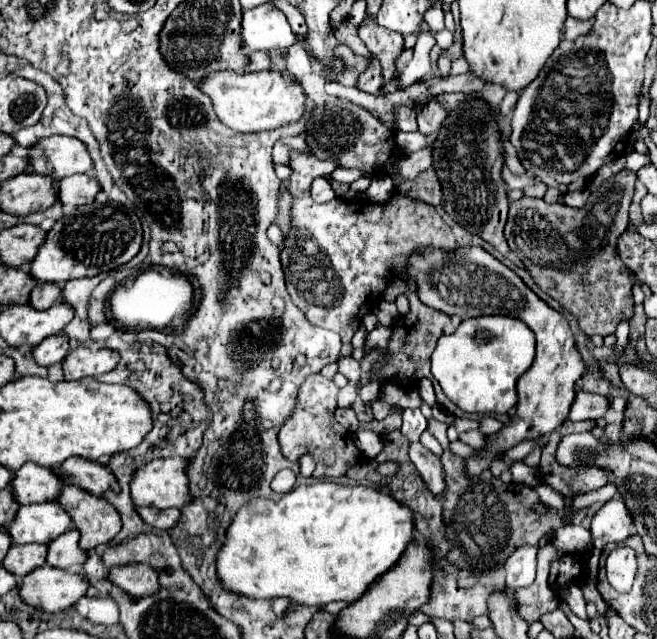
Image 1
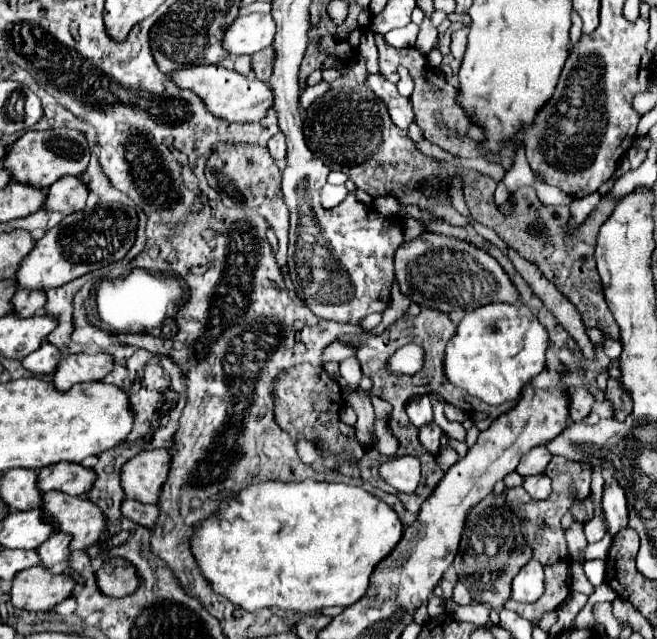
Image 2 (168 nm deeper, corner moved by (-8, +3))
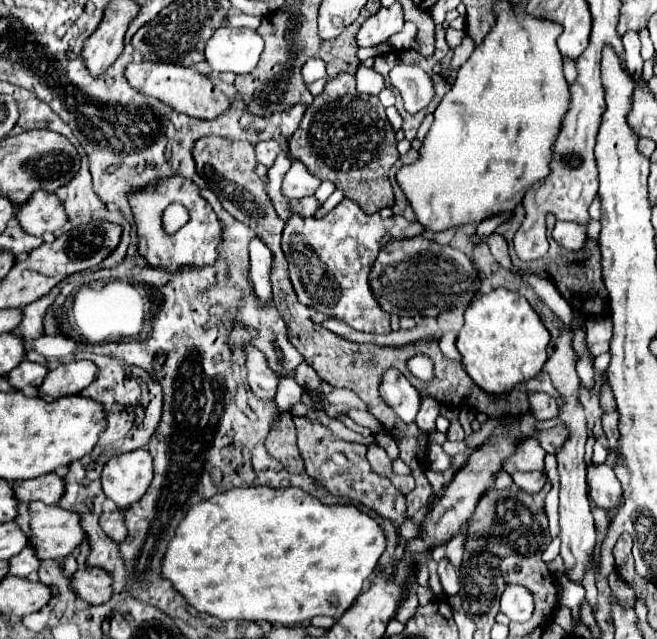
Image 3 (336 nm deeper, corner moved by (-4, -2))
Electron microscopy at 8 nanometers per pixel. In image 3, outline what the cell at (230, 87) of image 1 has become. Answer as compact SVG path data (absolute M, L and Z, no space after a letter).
M150 60L130 62L124 70L124 76L126 76L128 84L134 90L138 90L140 94L156 98L162 104L170 106L172 110L194 116L194 118L210 120L210 118L216 118L218 114L222 114L230 106L228 96L220 88L216 88L204 74L200 74L192 68L186 68L186 66L168 64L168 62L150 62Z

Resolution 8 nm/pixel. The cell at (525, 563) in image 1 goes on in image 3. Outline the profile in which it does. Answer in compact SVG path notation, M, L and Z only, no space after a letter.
M506 586L500 598L500 612L512 622L524 622L532 616L534 598L524 586Z

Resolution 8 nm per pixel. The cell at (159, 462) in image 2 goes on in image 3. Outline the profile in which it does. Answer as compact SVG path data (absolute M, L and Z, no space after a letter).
M138 448L126 454L120 454L116 458L110 458L102 470L102 488L104 494L116 502L118 508L122 506L130 506L134 502L138 502L138 498L142 498L142 494L146 494L148 486L150 486L150 478L152 478L152 460L148 450Z

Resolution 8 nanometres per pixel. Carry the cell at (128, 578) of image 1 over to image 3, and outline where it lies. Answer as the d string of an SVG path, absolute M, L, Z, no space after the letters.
M82 568L76 570L70 578L70 588L78 598L88 604L102 604L110 598L112 578L98 568Z

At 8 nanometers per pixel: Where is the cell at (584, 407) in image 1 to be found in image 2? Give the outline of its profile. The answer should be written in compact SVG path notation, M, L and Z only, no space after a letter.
M584 385L568 387L568 393L570 393L570 417L574 421L584 421L590 415L592 405L596 403L594 395Z

